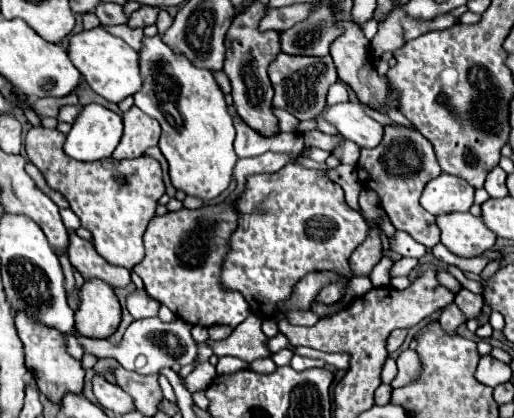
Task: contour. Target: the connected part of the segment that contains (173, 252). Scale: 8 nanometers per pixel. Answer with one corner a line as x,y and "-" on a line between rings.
265,152
255,158
241,158
233,168
235,190
219,204
201,206
197,210
181,208
177,212
167,212
163,216
155,216
149,222
149,228
143,234
145,242
145,258
133,266
133,272
143,280
145,290
159,304
167,306
177,318
195,326
215,326
241,324
251,312
247,300
241,292
233,292
223,288
221,284
221,268
223,260
229,252
231,236
237,230
239,214
235,212
237,198
241,190
245,190
247,178
259,172
277,172
285,164
289,164
293,154
275,154

